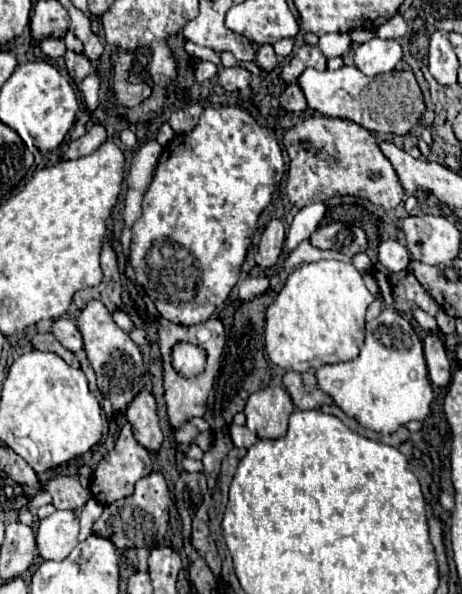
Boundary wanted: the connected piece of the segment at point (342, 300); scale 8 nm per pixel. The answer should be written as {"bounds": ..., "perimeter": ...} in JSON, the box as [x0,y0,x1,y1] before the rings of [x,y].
{"bounds":[266,260,374,372],"perimeter":[[[320,260],[298,266],[266,310],[268,358],[280,368],[296,372],[354,360],[364,344],[364,316],[372,300],[374,296],[352,264]]]}

